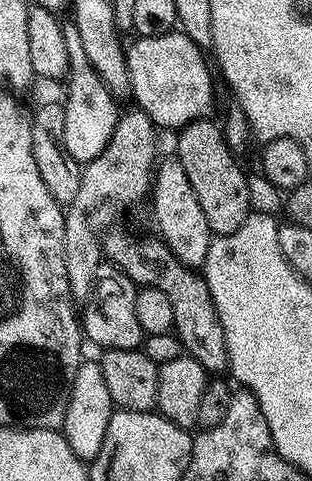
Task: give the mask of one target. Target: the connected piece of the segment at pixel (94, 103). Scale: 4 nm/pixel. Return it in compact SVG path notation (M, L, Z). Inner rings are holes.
M64 18L62 30L69 58L68 76L65 83L67 93L65 99L63 98L65 147L67 153L73 156L75 161L84 165L95 159L97 155L101 155L101 151L108 146L109 139L112 138L113 131L116 130L120 112L116 98L101 82L100 76L89 63L89 57L85 52L85 47L82 46L81 35L78 34L74 18Z

